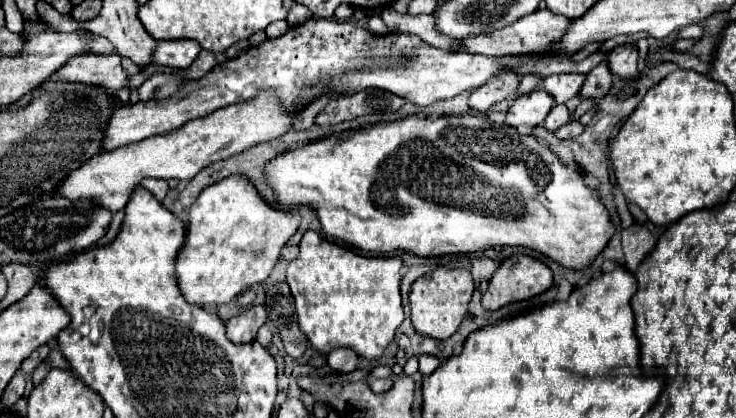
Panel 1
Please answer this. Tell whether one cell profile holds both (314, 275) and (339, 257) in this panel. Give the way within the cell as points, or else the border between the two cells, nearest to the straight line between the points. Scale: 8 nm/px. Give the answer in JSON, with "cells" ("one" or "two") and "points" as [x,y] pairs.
{"cells":"one","points":[[334,260]]}

